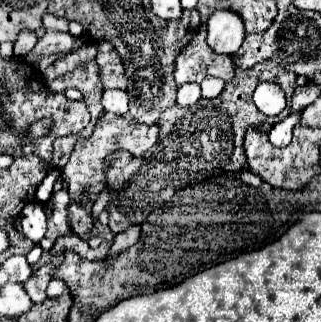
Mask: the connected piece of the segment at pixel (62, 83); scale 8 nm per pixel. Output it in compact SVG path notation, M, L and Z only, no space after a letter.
M88 62L80 68L76 68L74 72L54 80L48 84L48 92L62 92L68 88L76 88L84 94L84 102L90 100L100 100L102 98L102 86L98 82L98 66L96 62Z

